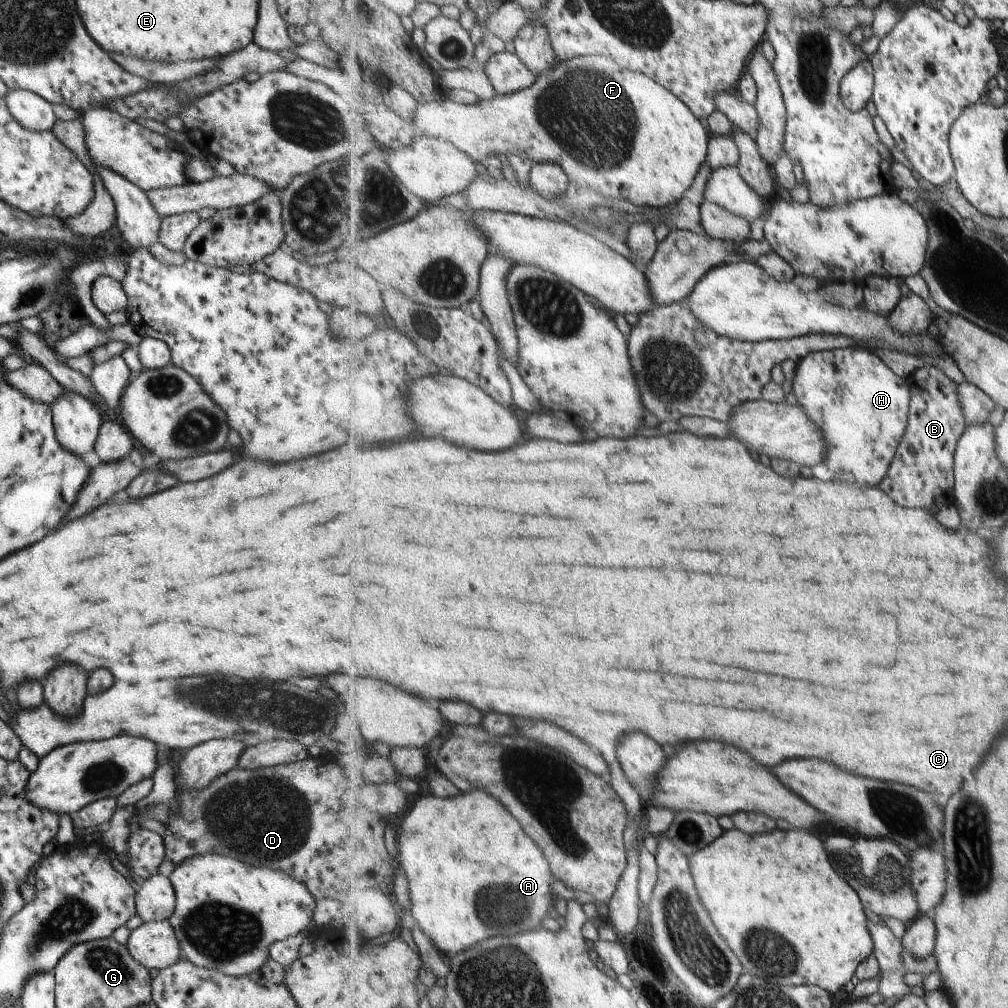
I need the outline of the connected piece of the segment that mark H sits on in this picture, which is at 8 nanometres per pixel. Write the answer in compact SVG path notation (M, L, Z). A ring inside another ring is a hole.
M845 347L817 351L800 360L791 392L831 444L825 464L833 472L833 480L853 484L855 478L859 488L877 486L890 469L910 420L909 378L897 376L877 354L865 348Z

